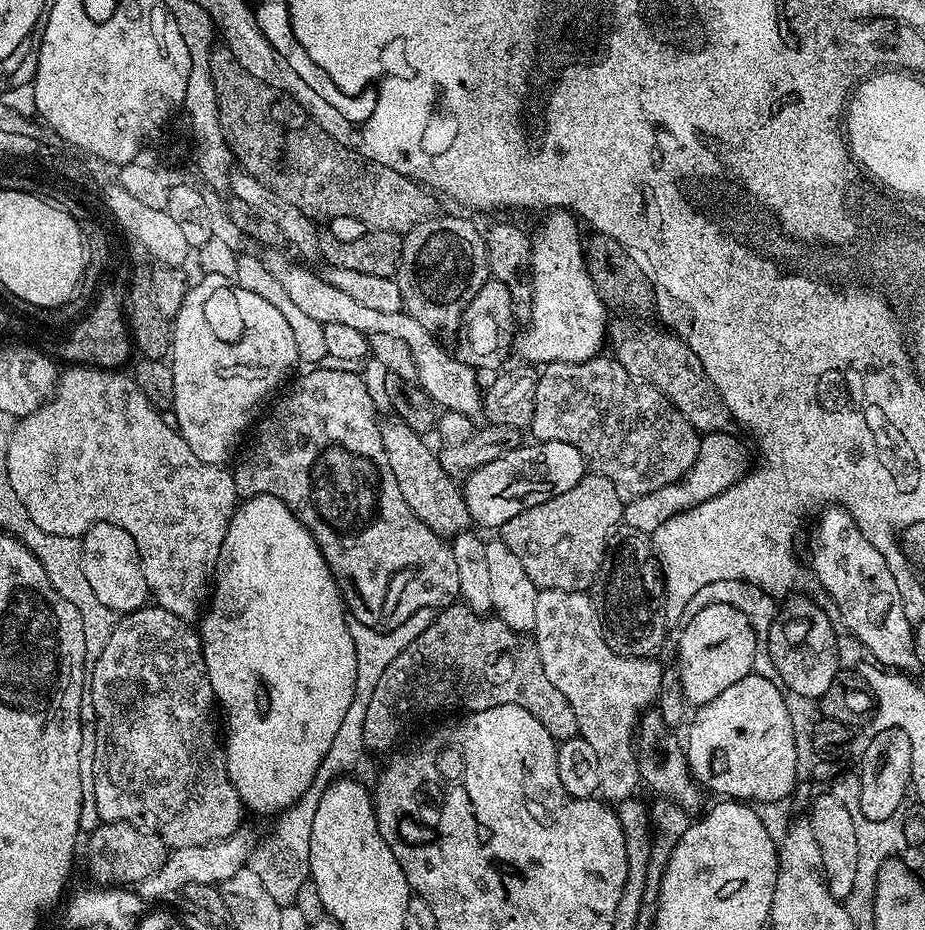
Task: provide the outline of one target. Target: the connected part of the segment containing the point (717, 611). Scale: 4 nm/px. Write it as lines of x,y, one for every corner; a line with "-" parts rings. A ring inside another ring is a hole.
708,604
679,629
680,681
689,705
699,706
718,698
722,690
753,675
758,641
750,618
729,604

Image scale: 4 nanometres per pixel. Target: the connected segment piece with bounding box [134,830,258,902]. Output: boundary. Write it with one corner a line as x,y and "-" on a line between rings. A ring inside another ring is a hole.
241,830
235,832
230,838
206,846
173,848
169,851
168,859
164,861
164,864
158,866
154,874
142,878
142,882
134,886
134,891
145,902
152,902
170,895
171,892
183,893
184,888
190,886
190,882
206,882
218,886
226,878
230,878
230,874
236,874
240,868
249,863
257,843
257,837
252,837
247,830

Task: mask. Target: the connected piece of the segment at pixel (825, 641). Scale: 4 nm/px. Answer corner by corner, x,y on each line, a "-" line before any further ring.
791,600
779,609
778,622
768,631
766,647
777,668
779,683
789,693
816,702
838,679
840,656
836,653
836,632
831,618
814,601

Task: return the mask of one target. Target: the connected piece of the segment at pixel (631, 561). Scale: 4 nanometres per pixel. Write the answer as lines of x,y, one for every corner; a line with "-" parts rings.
631,530
623,534
608,543
600,572
596,575
594,599
598,618
604,627
606,642
615,652
652,658
664,644
664,574
647,535

